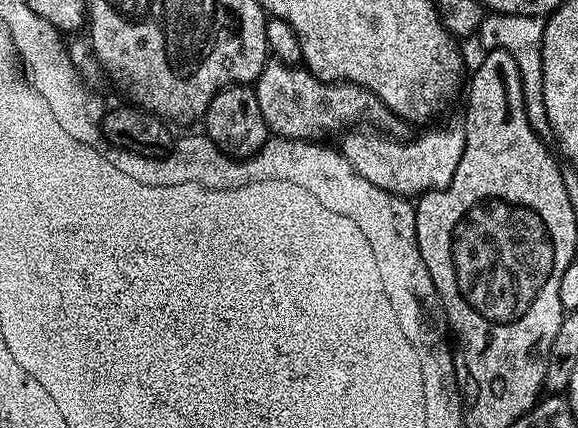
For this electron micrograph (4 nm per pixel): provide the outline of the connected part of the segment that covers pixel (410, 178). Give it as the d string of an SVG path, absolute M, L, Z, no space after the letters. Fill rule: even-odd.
M462 123L447 124L444 128L431 128L420 136L415 134L405 140L395 140L382 132L359 126L344 131L341 136L343 141L337 144L337 148L349 166L353 166L361 178L369 178L373 186L381 186L381 190L391 192L394 196L418 198L425 192L447 188L449 182L453 182L453 174L457 174L457 162L461 162L465 146L463 130Z

